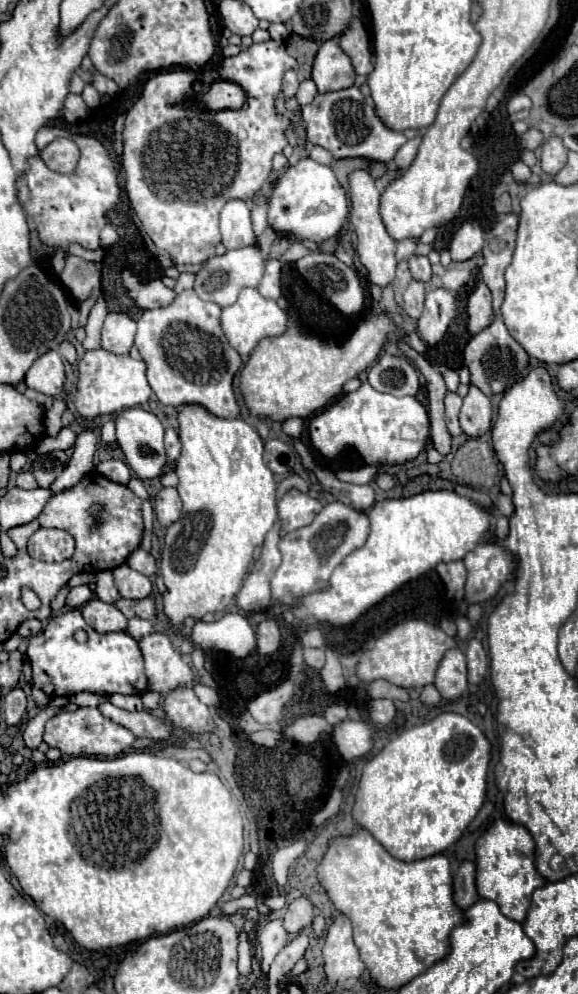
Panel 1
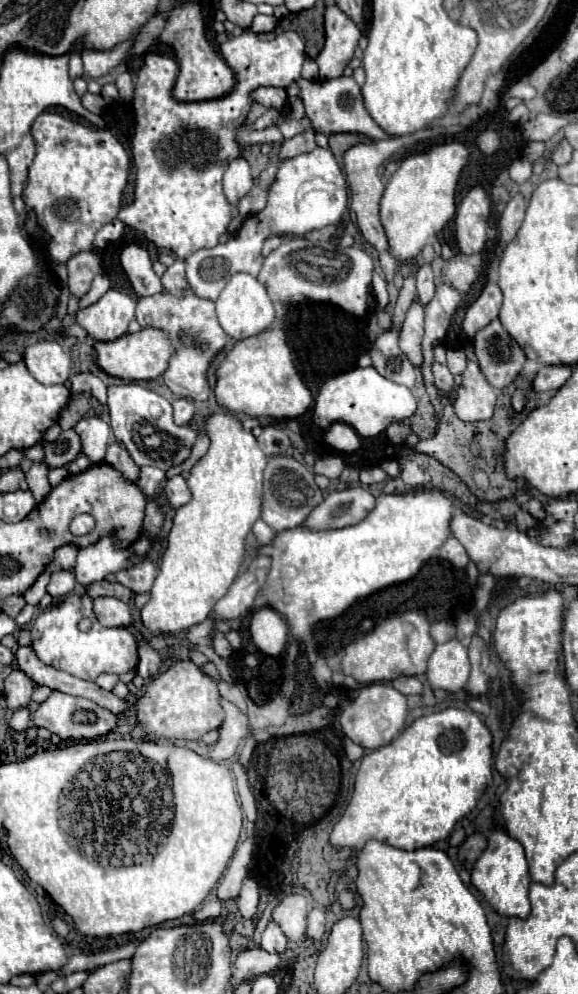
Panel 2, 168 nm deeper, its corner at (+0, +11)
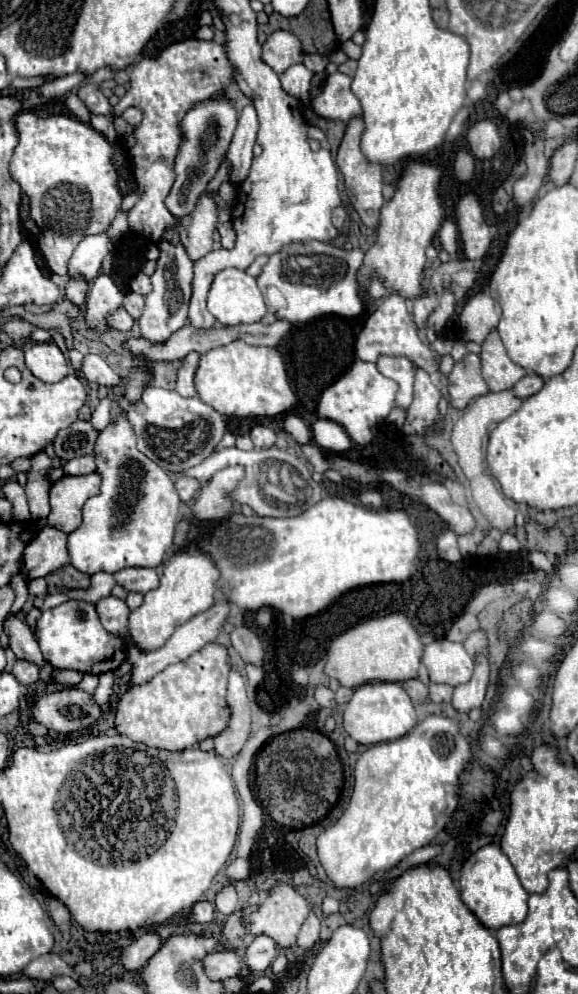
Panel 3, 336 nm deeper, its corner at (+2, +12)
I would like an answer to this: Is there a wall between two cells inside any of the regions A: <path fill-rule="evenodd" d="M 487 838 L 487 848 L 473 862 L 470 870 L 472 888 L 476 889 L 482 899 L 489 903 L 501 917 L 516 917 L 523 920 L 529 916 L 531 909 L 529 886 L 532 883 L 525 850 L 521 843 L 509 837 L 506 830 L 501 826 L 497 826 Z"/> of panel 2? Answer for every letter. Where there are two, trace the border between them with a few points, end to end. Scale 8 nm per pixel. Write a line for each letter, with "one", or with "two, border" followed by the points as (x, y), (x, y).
A: one

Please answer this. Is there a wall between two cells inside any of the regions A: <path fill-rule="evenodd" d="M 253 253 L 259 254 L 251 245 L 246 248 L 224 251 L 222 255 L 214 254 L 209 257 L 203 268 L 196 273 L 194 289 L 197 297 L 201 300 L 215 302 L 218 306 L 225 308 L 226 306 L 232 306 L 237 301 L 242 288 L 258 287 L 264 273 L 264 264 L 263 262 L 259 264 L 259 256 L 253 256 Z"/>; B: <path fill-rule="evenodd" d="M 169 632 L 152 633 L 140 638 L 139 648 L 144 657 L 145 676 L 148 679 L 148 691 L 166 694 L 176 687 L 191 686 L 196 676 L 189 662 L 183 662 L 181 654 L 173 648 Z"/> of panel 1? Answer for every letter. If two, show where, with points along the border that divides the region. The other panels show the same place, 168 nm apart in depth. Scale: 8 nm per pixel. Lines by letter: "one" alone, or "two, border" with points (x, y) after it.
A: one
B: one

